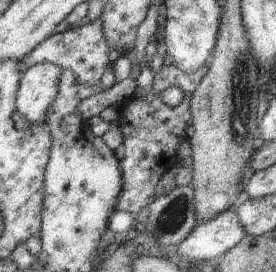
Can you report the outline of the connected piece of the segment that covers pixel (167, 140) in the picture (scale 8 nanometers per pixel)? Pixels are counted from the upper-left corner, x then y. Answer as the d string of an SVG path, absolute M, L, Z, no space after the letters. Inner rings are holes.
M167 54L163 58L163 65L155 75L153 90L146 95L139 95L135 92L128 99L119 104L119 115L116 122L120 125L124 134L123 158L120 160L120 167L124 175L124 190L120 194L120 202L116 206L117 211L131 212L133 216L139 216L143 208L149 208L153 204L155 188L163 174L173 168L181 160L177 156L177 148L181 142L188 139L191 129L189 122L192 122L192 100L201 81L208 75L209 63L198 68L195 72L186 73ZM167 88L181 88L184 97L177 107L171 107L163 102L163 90Z

